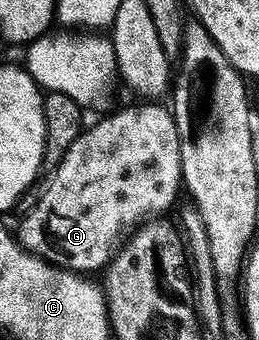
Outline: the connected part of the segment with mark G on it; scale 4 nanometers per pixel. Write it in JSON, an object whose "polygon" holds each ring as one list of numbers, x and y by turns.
{"polygon":[[150,101,147,107,130,107,127,111,122,111,119,115,115,113,107,114,94,128,83,130,81,137,74,142,72,149,68,149,68,153,63,157,62,163,53,172,54,180,46,187,46,192,38,199,38,204,31,209,26,215,26,220,22,223,22,228,16,231,17,238,23,247,30,252,31,255,38,255,41,259,45,259,47,263,55,265,61,264,68,271,76,271,79,273,94,273,90,271,98,271,101,267,109,268,111,266,110,258,114,255,114,250,123,246,124,240,131,233,143,226,145,221,152,215,158,214,160,211,166,211,178,199,178,189,183,182,182,177,182,145,179,138,177,121,172,114,171,108,157,107,157,102]]}

